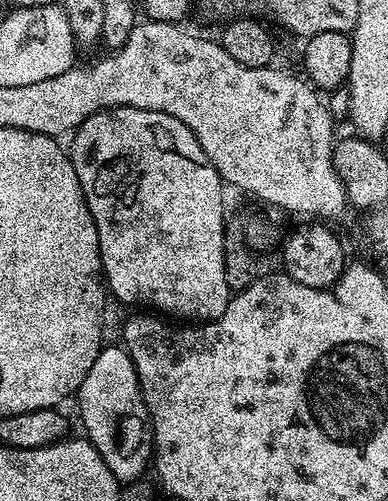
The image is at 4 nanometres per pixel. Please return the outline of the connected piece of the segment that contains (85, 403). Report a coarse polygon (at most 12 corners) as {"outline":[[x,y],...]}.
{"outline":[[104,346],[77,393],[86,439],[121,482],[153,464],[137,370]]}

